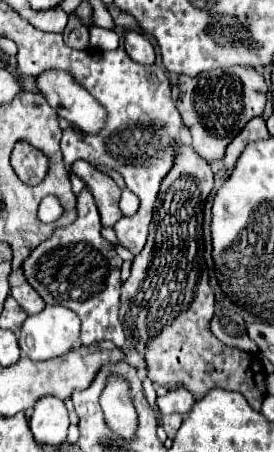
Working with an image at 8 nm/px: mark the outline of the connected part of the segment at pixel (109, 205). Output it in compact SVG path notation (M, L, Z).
M77 160L73 164L73 172L91 188L101 214L101 224L115 226L115 222L123 218L119 210L119 196L121 196L119 186L107 174L95 170L95 166L89 164L87 160Z

